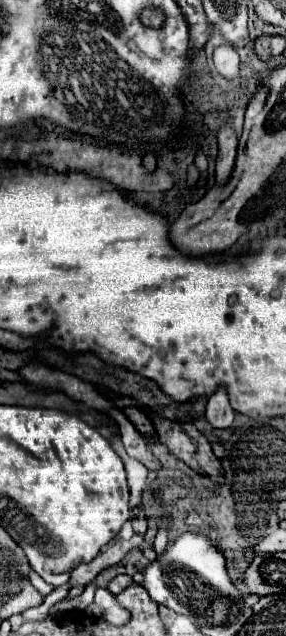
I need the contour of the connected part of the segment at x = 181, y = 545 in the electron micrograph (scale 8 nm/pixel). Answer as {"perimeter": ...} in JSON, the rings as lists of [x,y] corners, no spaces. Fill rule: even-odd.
{"perimeter":[[[183,533],[181,537],[177,537],[177,541],[169,545],[163,555],[159,555],[153,563],[149,563],[149,567],[143,569],[143,575],[143,587],[149,591],[155,603],[167,605],[173,611],[185,615],[213,617],[213,593],[217,593],[225,601],[231,601],[231,597],[241,597],[241,593],[233,587],[229,575],[225,573],[225,557],[221,555],[221,551],[215,545],[211,545],[211,541],[205,535],[197,533]]]}

